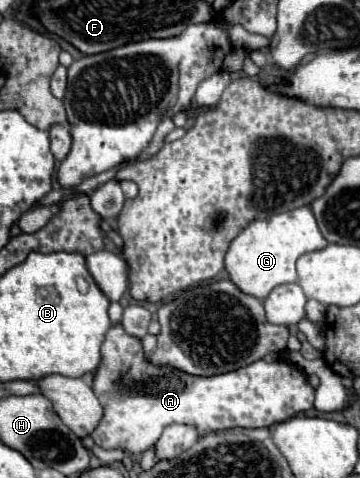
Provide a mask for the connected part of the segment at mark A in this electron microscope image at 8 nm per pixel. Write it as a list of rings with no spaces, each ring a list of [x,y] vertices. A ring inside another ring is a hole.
[[[113,325],[105,341],[101,345],[101,363],[97,367],[97,373],[93,377],[93,393],[97,395],[101,407],[103,407],[103,419],[91,433],[93,441],[103,449],[123,449],[127,453],[143,453],[151,449],[157,443],[157,437],[163,433],[163,429],[171,423],[189,423],[197,425],[199,435],[207,435],[211,431],[231,429],[231,427],[271,427],[273,423],[281,423],[285,419],[295,417],[297,413],[313,409],[315,389],[309,385],[307,375],[293,363],[287,361],[255,361],[253,365],[211,375],[211,377],[199,377],[183,373],[169,365],[155,367],[143,353],[141,341],[129,333],[125,333],[123,325]]]

